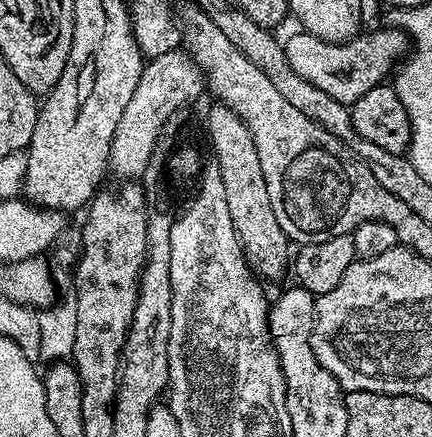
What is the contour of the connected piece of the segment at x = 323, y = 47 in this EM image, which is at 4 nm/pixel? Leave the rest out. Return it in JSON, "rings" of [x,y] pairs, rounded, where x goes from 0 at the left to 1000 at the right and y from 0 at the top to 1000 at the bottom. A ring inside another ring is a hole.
{"rings":[[[919,64],[866,69],[859,78],[838,73],[801,96],[762,96],[706,73],[688,76],[657,96],[667,146],[676,146],[681,162],[704,174],[704,183],[715,183],[720,192],[731,192],[731,201],[759,211],[769,229],[803,238],[833,229],[843,211],[861,211],[861,201],[887,195],[900,181],[894,176],[914,167],[917,153],[954,114],[940,71]]]}

